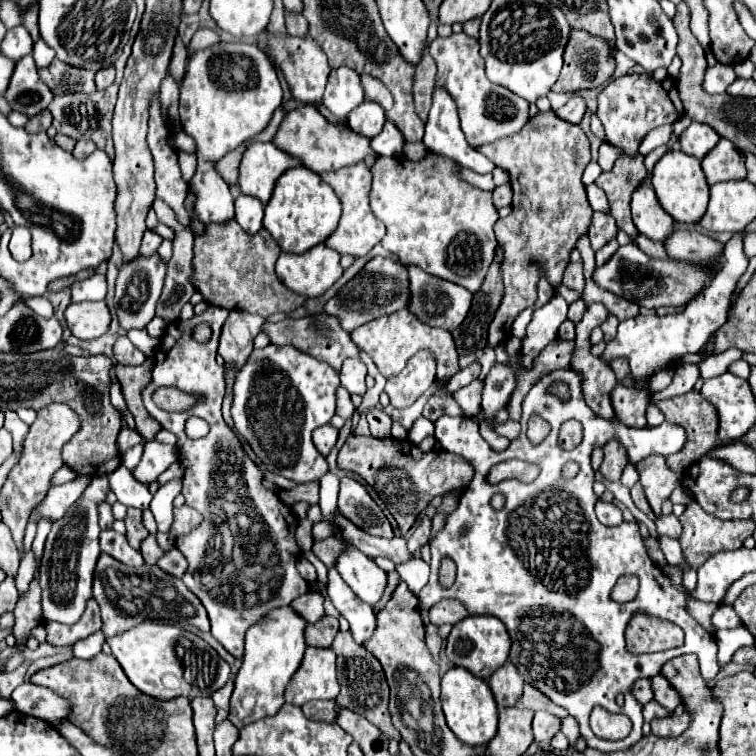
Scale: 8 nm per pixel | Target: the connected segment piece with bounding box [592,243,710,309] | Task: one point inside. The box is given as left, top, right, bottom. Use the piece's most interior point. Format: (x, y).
(628, 273)

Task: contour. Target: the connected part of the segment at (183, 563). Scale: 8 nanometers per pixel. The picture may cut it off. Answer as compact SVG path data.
M174 547L170 553L166 553L164 557L160 557L158 565L168 571L170 575L176 575L176 577L184 577L184 573L188 571L188 561L186 557Z

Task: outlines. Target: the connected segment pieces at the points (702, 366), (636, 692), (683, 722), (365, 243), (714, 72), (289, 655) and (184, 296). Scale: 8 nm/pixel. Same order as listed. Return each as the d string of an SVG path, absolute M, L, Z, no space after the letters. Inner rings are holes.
M730 348L720 354L712 354L698 363L700 375L703 380L717 377L726 372L730 363L740 360L742 356L742 351L737 348Z
M638 679L632 687L632 695L636 697L638 703L648 703L654 695L652 695L652 689L650 689L650 679Z
M682 713L680 717L664 717L664 719L654 719L652 721L652 733L656 737L678 737L686 725L688 725L690 717L688 713Z
M356 163L354 167L344 167L340 171L330 171L320 175L324 183L328 183L342 203L342 217L336 231L326 239L326 245L340 255L348 253L354 257L364 257L374 245L378 245L384 235L386 227L370 209L370 187L372 187L372 173L364 163Z
M716 63L714 67L706 69L706 79L704 79L704 91L708 93L724 93L726 87L736 79L734 69L730 65Z
M274 609L274 613L266 615L258 625L252 625L246 631L246 653L242 667L234 679L234 693L230 699L230 715L228 719L242 729L248 723L254 723L264 717L272 717L284 705L284 687L296 673L302 663L302 655L306 651L304 643L304 627L306 621L294 613L294 609Z
M156 199L154 205L152 205L152 209L156 211L160 223L164 223L164 225L168 225L168 227L172 227L172 229L176 231L176 239L174 239L174 241L164 239L162 245L160 245L160 249L158 249L158 253L160 253L160 257L162 257L164 261L168 261L170 257L172 257L172 259L168 261L166 283L164 283L164 291L162 291L162 297L160 297L158 307L156 307L156 315L158 315L160 319L164 319L164 323L172 323L174 319L178 319L180 307L182 307L182 305L188 301L188 297L192 297L192 293L196 291L194 285L192 285L192 281L190 281L190 277L192 277L192 273L194 273L194 265L192 265L192 259L194 259L194 251L192 251L194 235L190 233L188 227L182 227L182 225L178 225L178 221L174 221L174 211L172 211L166 203L162 203L162 201ZM172 243L174 243L174 255L172 255Z

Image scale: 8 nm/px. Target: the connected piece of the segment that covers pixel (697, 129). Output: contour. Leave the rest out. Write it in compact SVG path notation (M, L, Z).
M692 123L680 135L682 151L696 159L702 159L718 141L720 141L720 135L710 125L704 125L704 123Z

